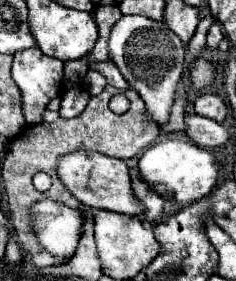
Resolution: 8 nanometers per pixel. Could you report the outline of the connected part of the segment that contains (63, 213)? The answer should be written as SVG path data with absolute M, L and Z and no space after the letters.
M43 200L33 204L33 228L43 244L57 258L71 258L81 238L83 212L71 210L59 202Z

